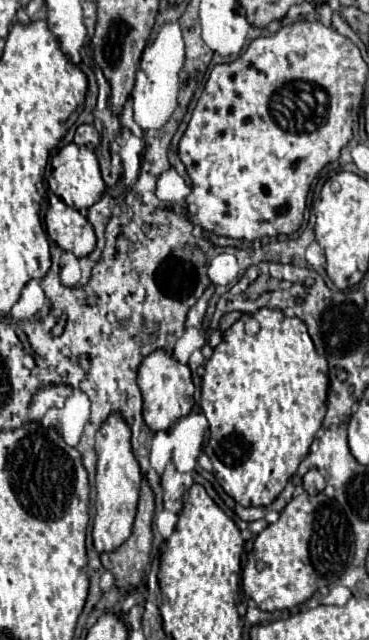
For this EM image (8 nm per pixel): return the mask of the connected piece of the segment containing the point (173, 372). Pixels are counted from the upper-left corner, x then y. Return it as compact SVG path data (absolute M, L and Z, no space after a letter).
M154 350L142 360L138 370L138 386L144 398L144 420L150 430L168 430L176 420L190 414L194 406L194 382L190 368L172 358L166 350Z

